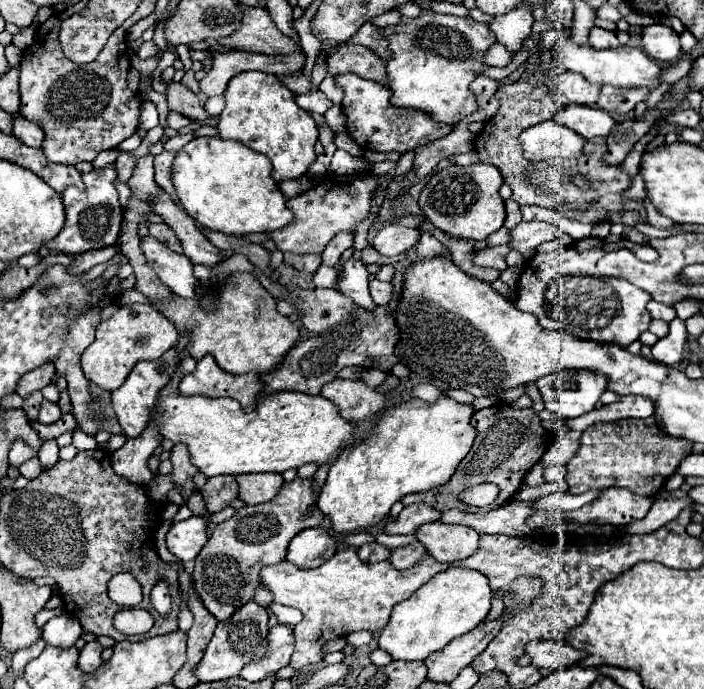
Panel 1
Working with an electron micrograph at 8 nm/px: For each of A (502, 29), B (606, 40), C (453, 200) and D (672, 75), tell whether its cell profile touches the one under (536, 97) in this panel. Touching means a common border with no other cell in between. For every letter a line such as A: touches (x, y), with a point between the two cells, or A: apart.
A: apart
B: apart
C: touches (495, 167)
D: apart

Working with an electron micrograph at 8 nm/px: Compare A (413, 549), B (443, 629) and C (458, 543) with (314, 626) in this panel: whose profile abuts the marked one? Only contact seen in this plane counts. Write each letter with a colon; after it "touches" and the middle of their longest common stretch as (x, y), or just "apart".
A: touches (408, 567)
B: touches (411, 595)
C: touches (437, 559)

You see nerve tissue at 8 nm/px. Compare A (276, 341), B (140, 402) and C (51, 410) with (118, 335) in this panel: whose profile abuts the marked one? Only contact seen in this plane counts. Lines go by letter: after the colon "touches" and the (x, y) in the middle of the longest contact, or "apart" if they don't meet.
A: touches (168, 318)
B: touches (136, 363)
C: apart

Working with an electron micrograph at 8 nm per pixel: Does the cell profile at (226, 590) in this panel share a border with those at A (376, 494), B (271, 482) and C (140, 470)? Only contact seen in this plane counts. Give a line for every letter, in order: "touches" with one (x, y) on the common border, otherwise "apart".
A: touches (320, 511)
B: touches (266, 501)
C: apart

